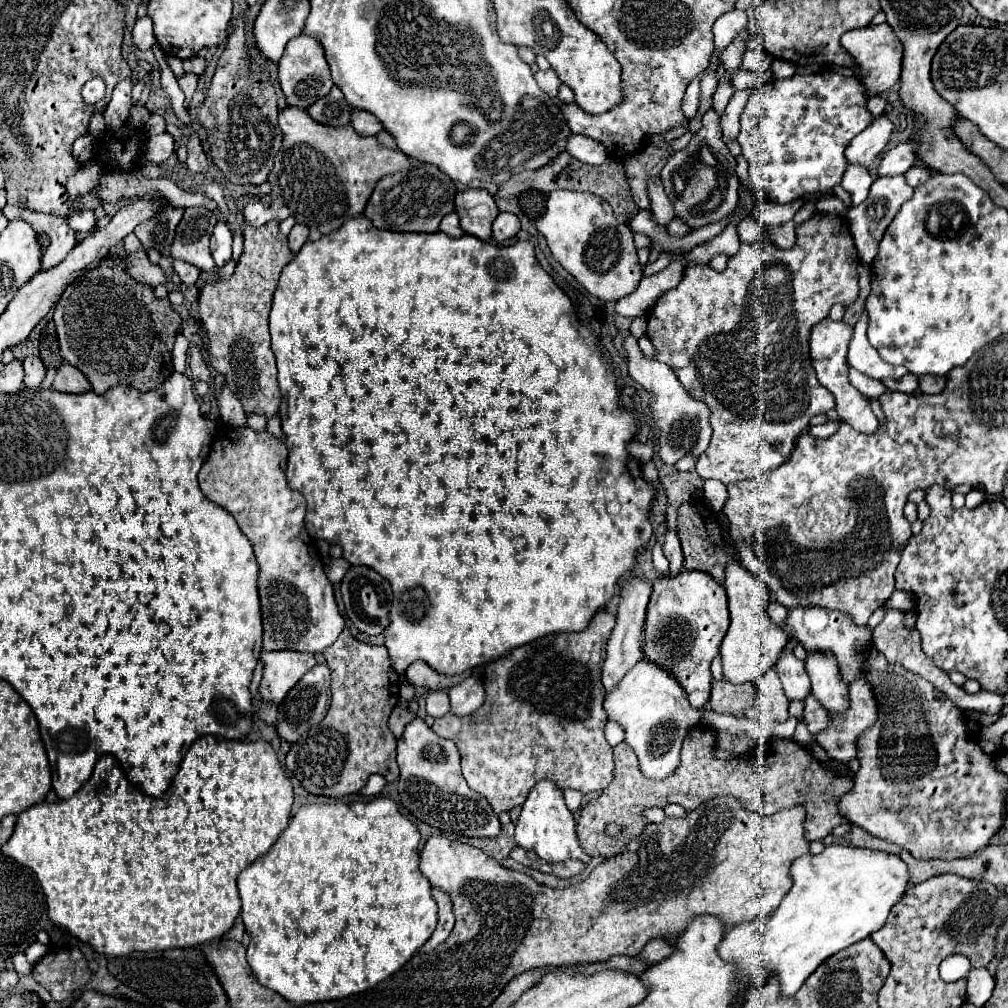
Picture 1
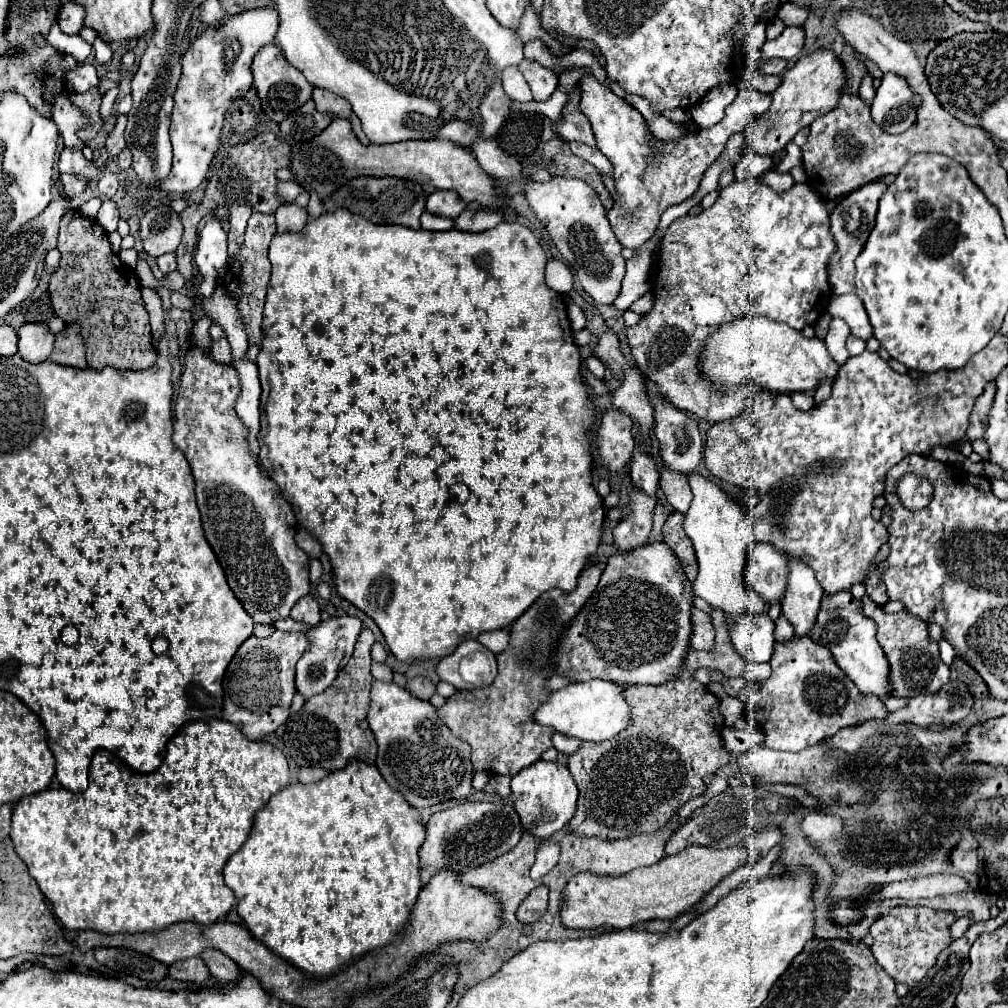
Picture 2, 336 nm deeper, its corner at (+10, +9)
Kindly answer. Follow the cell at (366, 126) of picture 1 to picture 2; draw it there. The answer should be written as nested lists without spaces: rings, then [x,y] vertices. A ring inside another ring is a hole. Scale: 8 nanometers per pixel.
[[[313,88],[313,102],[315,108],[323,114],[331,114],[331,116],[339,116],[339,118],[349,118],[353,114],[349,102],[341,96],[335,96],[333,92],[325,90],[325,88]]]

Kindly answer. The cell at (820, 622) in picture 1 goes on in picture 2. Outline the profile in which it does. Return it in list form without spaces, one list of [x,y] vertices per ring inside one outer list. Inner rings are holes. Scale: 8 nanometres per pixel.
[[[753,542],[743,576],[745,586],[765,602],[779,602],[787,586],[787,558],[769,542]]]

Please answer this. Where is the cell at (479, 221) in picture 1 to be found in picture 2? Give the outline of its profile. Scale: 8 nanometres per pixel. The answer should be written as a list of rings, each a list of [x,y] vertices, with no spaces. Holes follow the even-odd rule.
[[[435,190],[433,194],[427,196],[425,202],[427,212],[445,216],[445,218],[457,218],[465,210],[465,202],[455,190]]]

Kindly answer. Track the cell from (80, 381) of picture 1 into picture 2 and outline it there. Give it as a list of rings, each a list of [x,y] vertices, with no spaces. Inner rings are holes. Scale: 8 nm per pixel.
[[[65,324],[65,328],[57,334],[55,348],[51,352],[51,360],[63,366],[87,368],[85,342],[81,336],[81,328],[77,324]]]

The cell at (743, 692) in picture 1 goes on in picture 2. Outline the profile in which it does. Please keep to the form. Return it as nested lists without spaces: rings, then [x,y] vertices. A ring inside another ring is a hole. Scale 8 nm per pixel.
[[[693,606],[691,608],[691,624],[693,624],[693,632],[691,632],[689,646],[695,650],[711,650],[715,632],[713,632],[709,614],[705,614],[703,610]]]

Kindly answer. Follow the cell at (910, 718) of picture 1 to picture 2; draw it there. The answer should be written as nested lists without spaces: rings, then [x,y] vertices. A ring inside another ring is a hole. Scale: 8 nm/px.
[[[845,590],[835,594],[823,594],[821,608],[809,636],[817,644],[823,644],[829,648],[837,666],[859,686],[861,692],[877,694],[883,700],[883,698],[889,698],[889,684],[885,680],[887,658],[883,656],[883,650],[879,648],[879,642],[875,638],[875,622],[871,622],[861,608],[863,608],[861,600],[855,600]]]

